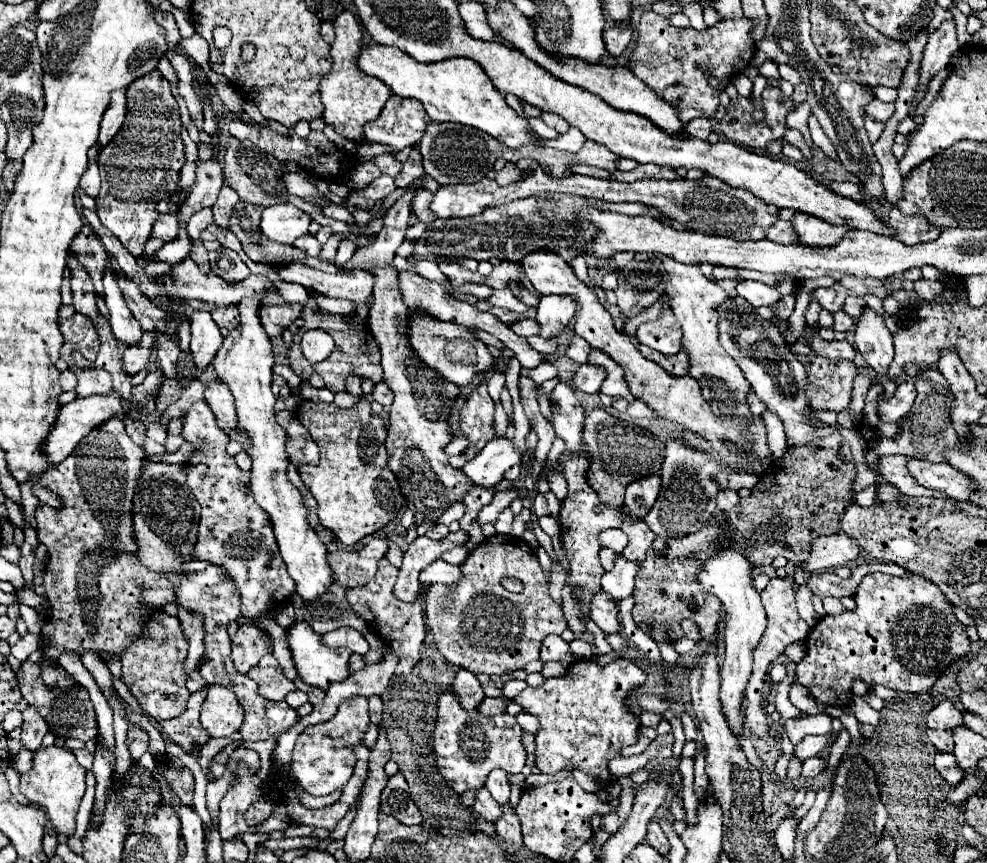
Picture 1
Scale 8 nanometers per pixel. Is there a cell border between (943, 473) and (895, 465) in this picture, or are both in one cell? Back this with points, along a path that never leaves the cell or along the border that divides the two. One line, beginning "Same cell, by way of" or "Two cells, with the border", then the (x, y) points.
Two cells, with the border (908, 459), (907, 468), (913, 475), (913, 478), (921, 486), (934, 491)

